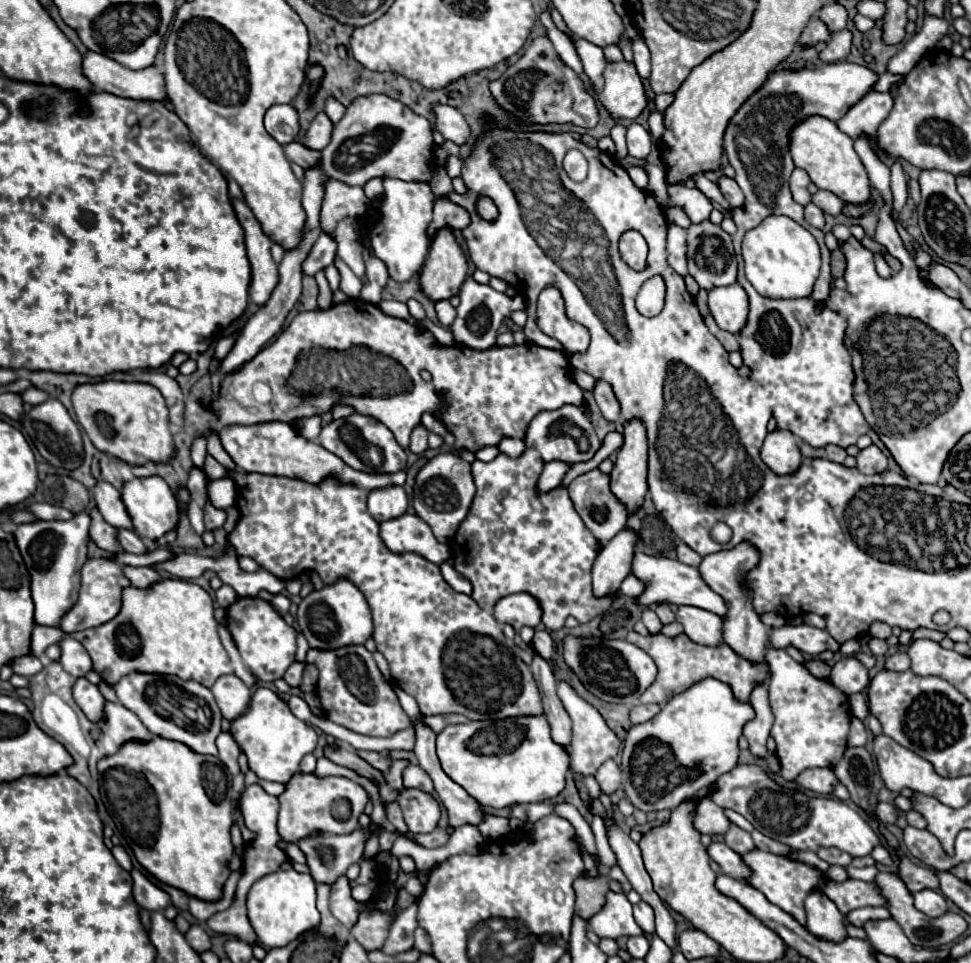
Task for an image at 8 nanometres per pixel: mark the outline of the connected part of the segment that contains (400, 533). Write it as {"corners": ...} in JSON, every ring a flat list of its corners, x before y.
{"corners":[[403,514,399,518,381,524,381,540,395,554,413,552,425,560,441,566,449,560,449,548,431,534,431,528,415,514]]}

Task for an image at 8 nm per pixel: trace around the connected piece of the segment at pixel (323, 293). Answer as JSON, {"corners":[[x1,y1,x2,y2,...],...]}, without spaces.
{"corners":[[319,270,315,274,315,280,319,284,319,308,325,310,327,306,331,306,331,296,333,296,333,292,329,288,329,280,325,278,325,270]]}

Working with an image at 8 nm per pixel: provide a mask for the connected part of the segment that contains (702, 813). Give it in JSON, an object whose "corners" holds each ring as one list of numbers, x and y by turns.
{"corners":[[695,796,691,798,691,802,695,804,695,814,693,814,693,826,697,832,701,834,725,834,729,820,723,814,723,808,715,806,707,796]]}

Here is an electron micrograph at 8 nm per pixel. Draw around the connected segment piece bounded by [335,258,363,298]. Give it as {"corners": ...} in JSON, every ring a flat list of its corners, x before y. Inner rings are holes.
{"corners":[[335,258,335,266,341,272,341,286,339,286,339,290,345,292,349,298,359,298,359,292,361,292,361,286,363,286,361,280,351,272,351,268,345,262,341,262,341,258]]}

